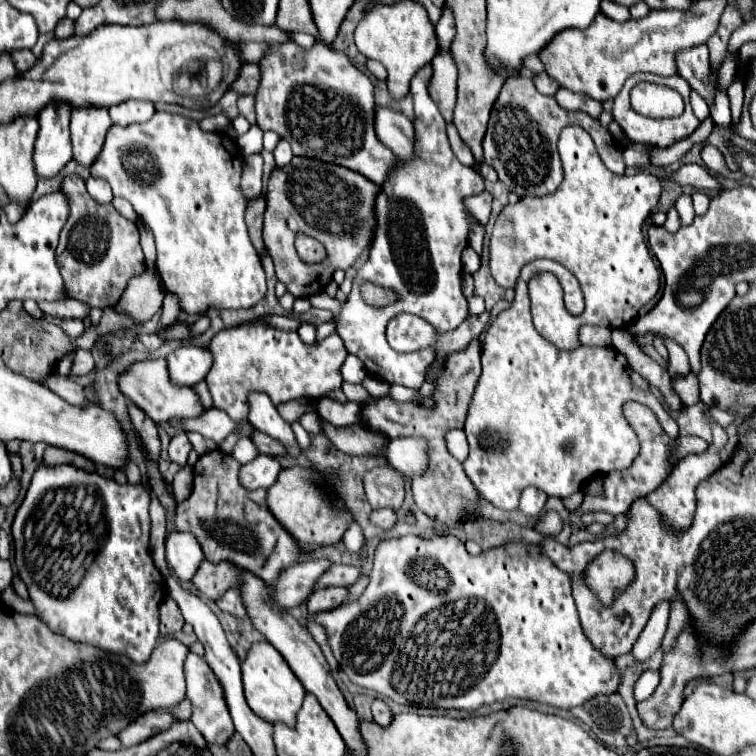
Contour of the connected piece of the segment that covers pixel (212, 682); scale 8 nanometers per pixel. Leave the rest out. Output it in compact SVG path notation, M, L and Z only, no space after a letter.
M189 653L189 657L187 657L185 677L187 677L187 699L191 701L191 721L195 723L195 727L203 733L203 737L209 743L213 743L213 745L223 743L225 745L231 739L231 735L235 733L235 727L231 723L231 715L227 709L225 693L223 693L219 679L215 677L215 673L211 673L209 663L195 653Z

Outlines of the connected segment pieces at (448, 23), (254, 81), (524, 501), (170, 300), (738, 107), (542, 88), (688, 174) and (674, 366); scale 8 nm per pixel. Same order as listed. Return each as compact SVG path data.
M443 7L443 15L441 15L441 21L437 23L435 31L437 31L439 51L441 51L441 53L449 51L451 41L453 41L453 35L455 35L455 23L453 23L453 19L451 19L451 11L447 11L445 7Z
M245 63L245 65L241 67L239 79L233 83L231 89L237 91L237 93L243 93L243 95L245 95L245 93L255 93L259 81L261 81L261 69L259 69L259 65Z
M527 487L521 495L519 511L523 511L527 517L539 517L545 509L545 501L547 501L547 495L543 495L543 491L535 487Z
M167 293L167 295L165 295L165 301L163 301L163 313L161 313L159 329L167 329L167 327L171 327L171 325L177 321L177 315L179 315L177 299L175 299L171 293Z
M735 77L732 84L727 89L730 109L732 114L732 122L735 124L739 121L739 115L742 113L743 101L744 101L744 82Z
M545 71L533 75L533 83L535 83L537 91L543 93L543 95L555 95L555 91L559 89L559 83L555 79L551 79Z
M683 165L677 173L675 173L675 181L681 185L691 185L695 189L719 189L723 191L725 185L721 181L717 181L705 167L701 165Z
M663 339L667 349L669 349L668 359L668 373L671 379L679 379L679 377L685 377L689 373L689 363L687 363L687 353L677 345L677 343L671 343L669 339Z

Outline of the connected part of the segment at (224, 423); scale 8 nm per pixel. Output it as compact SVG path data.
M211 407L207 409L207 415L203 415L203 419L195 419L195 423L173 423L175 427L181 427L183 431L197 431L217 443L225 441L231 433L239 433L241 437L251 437L253 435L253 427L247 421L233 421L227 413Z

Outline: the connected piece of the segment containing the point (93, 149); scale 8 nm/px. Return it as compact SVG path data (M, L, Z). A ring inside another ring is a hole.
M75 107L71 113L71 141L73 141L73 157L89 167L105 141L105 135L111 127L111 117L105 107Z

